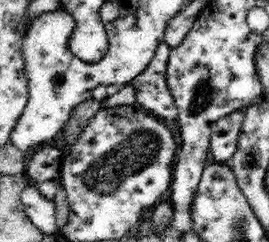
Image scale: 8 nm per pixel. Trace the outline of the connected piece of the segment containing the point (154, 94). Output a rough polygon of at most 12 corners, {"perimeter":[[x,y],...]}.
{"perimeter":[[162,39],[148,67],[132,79],[136,103],[176,121],[166,84],[170,46]]}

